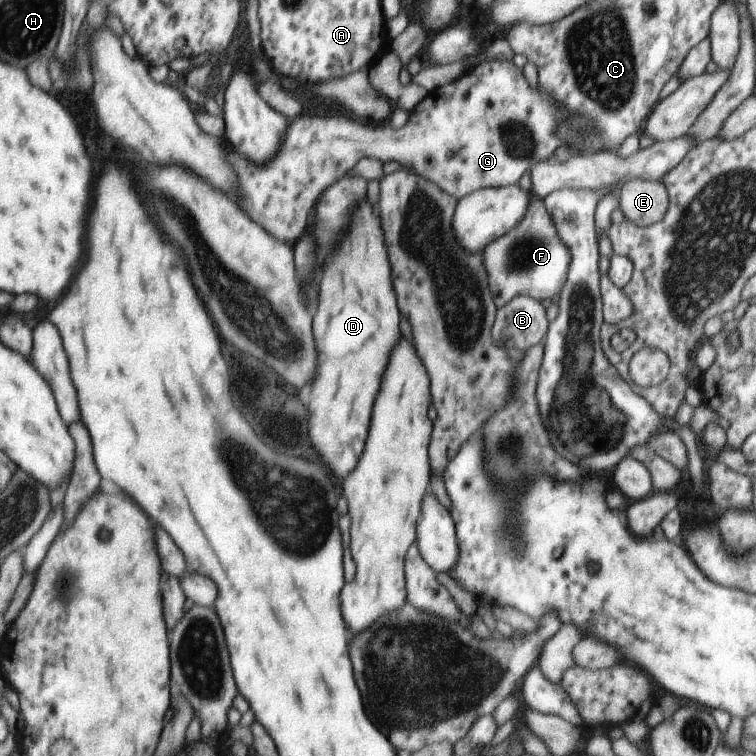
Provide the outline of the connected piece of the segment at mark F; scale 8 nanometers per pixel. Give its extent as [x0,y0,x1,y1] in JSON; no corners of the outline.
[482,196,572,307]

